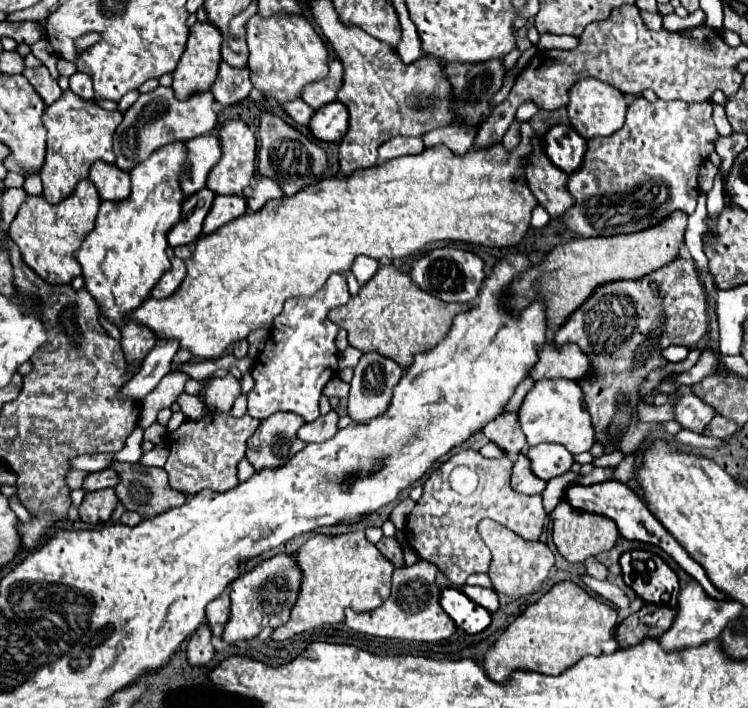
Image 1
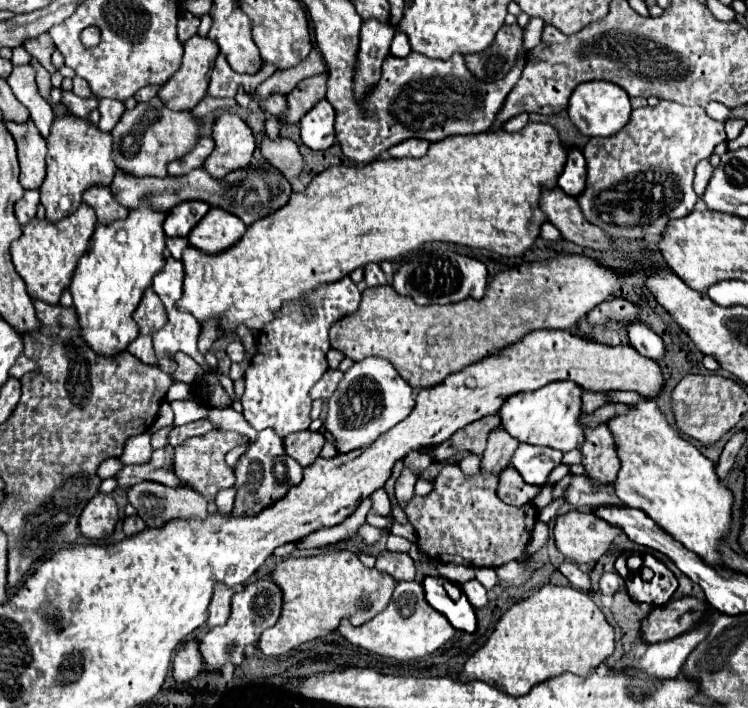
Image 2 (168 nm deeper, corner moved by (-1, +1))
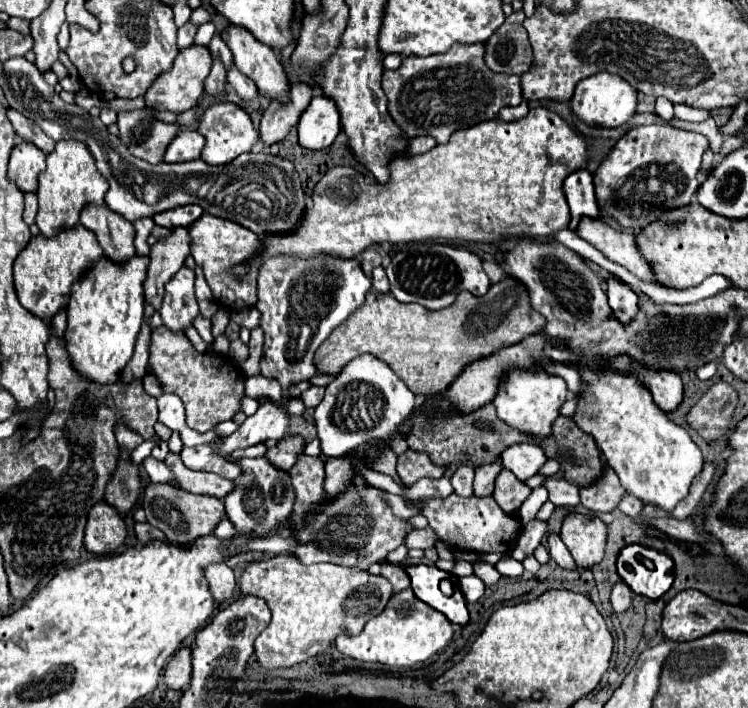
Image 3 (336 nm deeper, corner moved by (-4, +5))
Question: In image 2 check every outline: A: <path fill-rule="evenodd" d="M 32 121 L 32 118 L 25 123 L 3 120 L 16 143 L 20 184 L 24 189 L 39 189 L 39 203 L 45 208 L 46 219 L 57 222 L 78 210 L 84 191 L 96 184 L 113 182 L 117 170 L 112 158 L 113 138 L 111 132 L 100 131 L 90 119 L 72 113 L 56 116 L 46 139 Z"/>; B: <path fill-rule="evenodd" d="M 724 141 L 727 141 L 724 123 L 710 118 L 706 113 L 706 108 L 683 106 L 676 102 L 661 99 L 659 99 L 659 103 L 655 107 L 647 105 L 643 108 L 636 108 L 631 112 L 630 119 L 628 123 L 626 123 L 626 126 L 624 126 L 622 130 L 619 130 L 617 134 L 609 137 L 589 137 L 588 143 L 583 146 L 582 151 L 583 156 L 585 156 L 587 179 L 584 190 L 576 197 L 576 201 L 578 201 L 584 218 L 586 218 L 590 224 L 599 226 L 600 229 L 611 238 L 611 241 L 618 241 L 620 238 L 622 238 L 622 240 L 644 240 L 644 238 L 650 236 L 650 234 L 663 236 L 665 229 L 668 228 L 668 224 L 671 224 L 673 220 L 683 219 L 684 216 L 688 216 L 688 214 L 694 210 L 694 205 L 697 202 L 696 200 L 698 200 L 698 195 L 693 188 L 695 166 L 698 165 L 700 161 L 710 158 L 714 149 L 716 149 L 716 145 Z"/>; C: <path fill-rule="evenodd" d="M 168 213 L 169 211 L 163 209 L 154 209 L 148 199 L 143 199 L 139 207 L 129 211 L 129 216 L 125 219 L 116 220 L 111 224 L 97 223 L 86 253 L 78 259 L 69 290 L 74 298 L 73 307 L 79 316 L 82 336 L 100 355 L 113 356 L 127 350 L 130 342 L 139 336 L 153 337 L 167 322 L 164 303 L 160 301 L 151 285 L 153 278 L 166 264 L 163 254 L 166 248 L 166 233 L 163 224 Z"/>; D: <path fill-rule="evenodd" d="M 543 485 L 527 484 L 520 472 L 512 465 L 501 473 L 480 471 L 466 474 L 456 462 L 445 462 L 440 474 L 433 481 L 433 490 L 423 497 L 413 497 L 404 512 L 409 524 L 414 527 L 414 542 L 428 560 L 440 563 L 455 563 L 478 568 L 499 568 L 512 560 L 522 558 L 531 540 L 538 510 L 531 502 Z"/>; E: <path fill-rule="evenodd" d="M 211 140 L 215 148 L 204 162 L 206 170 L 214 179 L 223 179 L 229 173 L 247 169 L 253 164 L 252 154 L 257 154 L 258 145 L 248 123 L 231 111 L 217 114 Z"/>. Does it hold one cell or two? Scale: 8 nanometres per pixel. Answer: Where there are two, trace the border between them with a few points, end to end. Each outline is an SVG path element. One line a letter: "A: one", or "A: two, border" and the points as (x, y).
A: two, border (45, 139), (46, 173), (39, 185), (39, 189)
B: one
C: two, border (150, 287), (143, 292), (139, 304), (132, 314), (140, 335)
D: two, border (500, 473), (496, 484), (496, 494), (505, 503), (512, 505), (518, 506), (530, 503)
E: one

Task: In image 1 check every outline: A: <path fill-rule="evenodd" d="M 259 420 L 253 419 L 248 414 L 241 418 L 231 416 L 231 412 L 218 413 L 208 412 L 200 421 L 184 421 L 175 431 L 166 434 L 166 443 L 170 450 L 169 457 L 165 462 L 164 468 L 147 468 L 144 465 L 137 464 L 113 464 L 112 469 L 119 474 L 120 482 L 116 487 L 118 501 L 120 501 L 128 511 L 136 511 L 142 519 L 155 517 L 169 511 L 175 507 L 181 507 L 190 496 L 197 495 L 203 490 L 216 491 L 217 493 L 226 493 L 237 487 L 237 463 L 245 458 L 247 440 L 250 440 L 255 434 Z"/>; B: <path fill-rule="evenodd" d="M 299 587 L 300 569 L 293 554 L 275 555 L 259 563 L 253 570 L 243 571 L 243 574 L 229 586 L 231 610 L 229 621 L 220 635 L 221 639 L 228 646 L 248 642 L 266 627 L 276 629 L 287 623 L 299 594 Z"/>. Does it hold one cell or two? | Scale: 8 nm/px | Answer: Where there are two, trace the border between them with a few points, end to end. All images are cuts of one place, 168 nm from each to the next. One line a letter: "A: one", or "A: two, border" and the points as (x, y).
A: two, border (164, 468), (168, 484), (188, 497)
B: one

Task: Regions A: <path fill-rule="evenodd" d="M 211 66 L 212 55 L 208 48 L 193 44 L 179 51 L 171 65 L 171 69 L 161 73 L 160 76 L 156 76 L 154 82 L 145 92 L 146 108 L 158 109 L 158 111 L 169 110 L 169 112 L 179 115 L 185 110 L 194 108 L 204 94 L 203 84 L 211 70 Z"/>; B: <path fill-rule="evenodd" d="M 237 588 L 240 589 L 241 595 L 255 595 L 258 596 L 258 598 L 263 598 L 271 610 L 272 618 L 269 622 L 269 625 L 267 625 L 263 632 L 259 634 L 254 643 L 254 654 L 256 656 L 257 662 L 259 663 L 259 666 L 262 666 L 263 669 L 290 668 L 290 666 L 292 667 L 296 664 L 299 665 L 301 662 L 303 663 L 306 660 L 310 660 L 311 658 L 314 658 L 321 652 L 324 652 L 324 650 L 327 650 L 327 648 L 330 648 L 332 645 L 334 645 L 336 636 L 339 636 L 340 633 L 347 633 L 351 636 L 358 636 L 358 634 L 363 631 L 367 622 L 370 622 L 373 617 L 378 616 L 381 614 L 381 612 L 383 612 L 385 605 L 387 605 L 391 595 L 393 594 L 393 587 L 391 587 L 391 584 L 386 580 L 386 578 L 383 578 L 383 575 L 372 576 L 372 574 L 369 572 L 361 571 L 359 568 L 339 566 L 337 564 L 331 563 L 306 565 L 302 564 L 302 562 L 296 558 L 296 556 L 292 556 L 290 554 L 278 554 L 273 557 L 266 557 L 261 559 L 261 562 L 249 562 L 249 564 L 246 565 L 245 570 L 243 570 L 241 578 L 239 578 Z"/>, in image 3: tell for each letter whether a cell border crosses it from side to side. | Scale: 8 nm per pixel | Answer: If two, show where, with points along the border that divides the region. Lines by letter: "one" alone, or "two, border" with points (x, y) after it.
A: one
B: one

